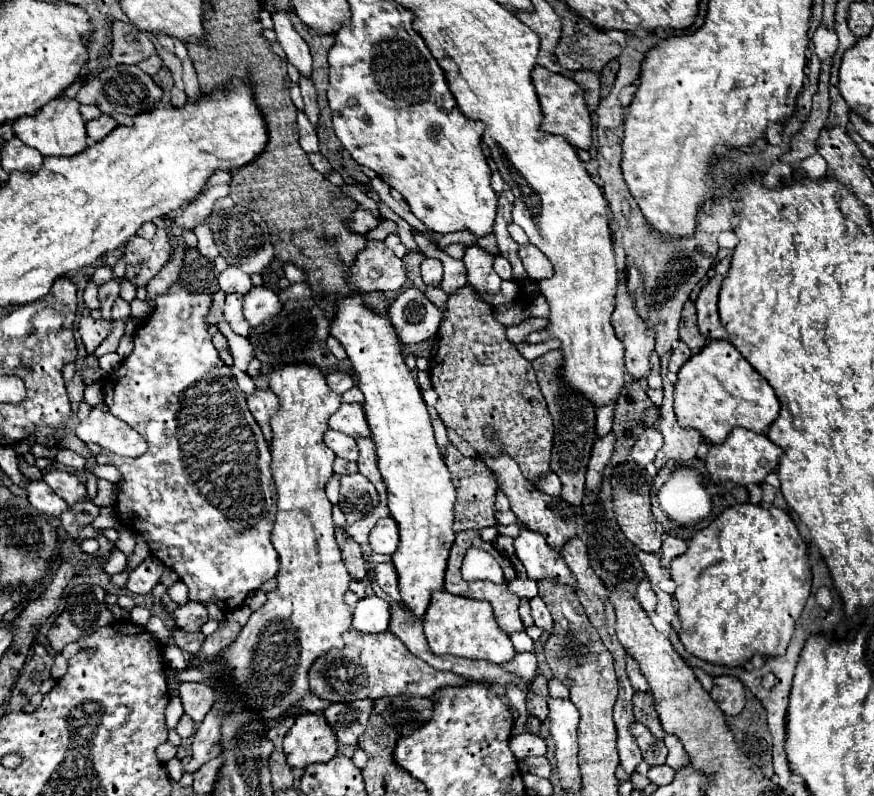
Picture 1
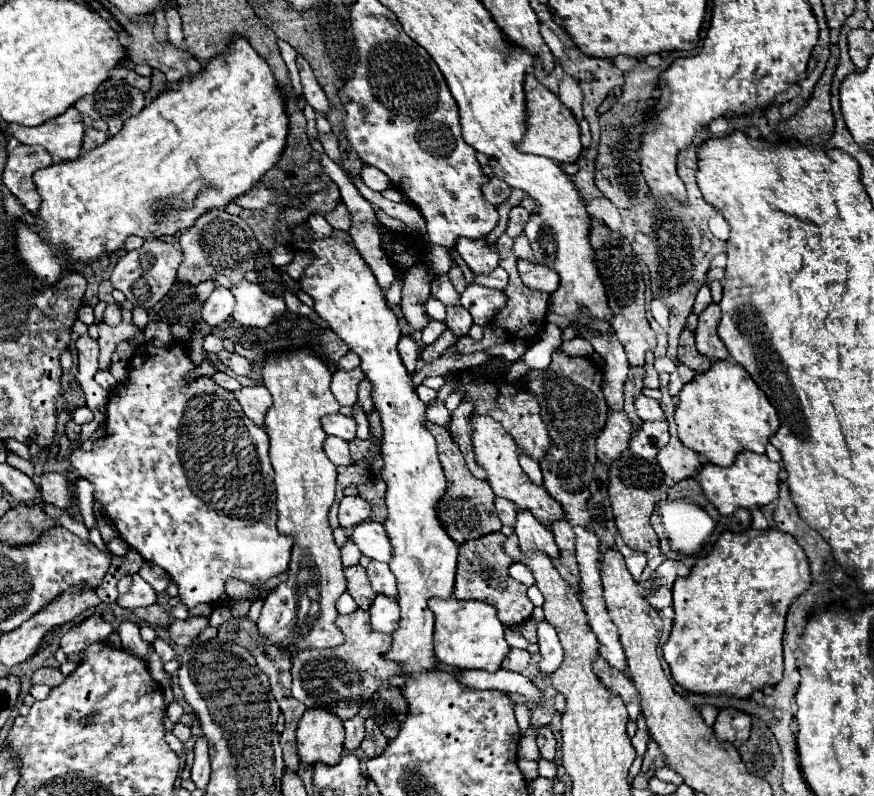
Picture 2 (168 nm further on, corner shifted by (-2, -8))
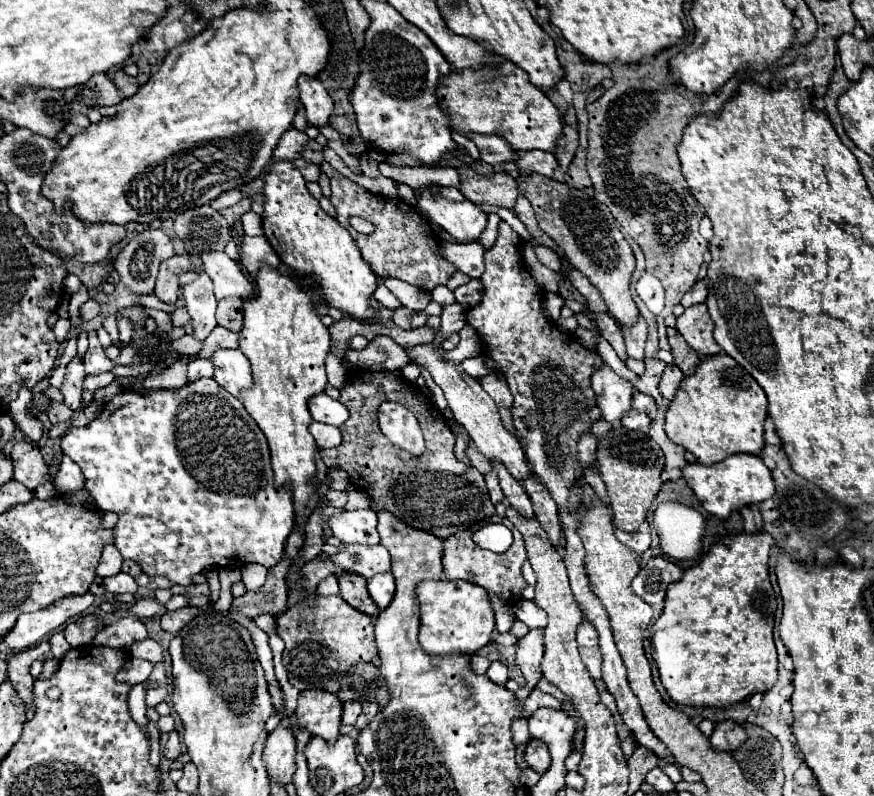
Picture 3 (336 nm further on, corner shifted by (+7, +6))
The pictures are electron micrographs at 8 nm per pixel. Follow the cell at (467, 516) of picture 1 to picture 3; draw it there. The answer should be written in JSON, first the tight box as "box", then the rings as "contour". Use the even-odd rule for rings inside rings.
{"box":[320,368,496,540],"contour":[[[350,368],[346,374],[346,386],[340,390],[338,400],[350,412],[350,418],[340,426],[344,440],[336,448],[320,450],[320,456],[328,468],[346,470],[348,478],[368,492],[374,512],[388,510],[396,514],[396,518],[402,518],[404,524],[430,532],[440,540],[458,530],[466,530],[496,512],[488,498],[484,476],[474,466],[456,460],[456,438],[444,416],[438,412],[438,406],[408,380],[388,372],[382,374]],[[384,400],[400,402],[416,414],[426,438],[426,452],[422,456],[406,454],[384,438],[376,422],[378,406]]]}

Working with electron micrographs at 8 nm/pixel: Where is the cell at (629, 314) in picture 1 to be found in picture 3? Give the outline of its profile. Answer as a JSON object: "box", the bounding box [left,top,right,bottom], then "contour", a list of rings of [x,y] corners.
{"box":[516,174,638,326],"contour":[[[520,174],[516,184],[518,192],[532,204],[540,228],[564,250],[568,262],[588,276],[590,282],[602,292],[608,312],[616,318],[616,322],[622,326],[632,326],[638,318],[638,308],[630,296],[630,276],[634,272],[636,260],[608,206],[564,182],[540,174]]]}

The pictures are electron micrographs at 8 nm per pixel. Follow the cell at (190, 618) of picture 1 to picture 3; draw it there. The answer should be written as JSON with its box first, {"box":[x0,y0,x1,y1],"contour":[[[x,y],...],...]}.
{"box":[162,606,198,634],"contour":[[[192,606],[174,610],[174,612],[166,612],[166,614],[162,616],[162,630],[170,632],[170,634],[176,634],[176,632],[182,630],[190,620],[194,620],[196,614],[198,614],[198,608],[192,608]]]}

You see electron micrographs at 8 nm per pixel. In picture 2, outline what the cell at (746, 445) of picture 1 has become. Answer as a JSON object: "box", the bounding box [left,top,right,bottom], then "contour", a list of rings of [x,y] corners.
{"box":[701,450,781,516],"contour":[[[743,450],[737,454],[735,464],[731,466],[715,466],[711,462],[703,464],[701,486],[705,496],[717,506],[717,510],[725,516],[731,516],[737,508],[753,508],[773,502],[779,496],[779,470],[781,466],[769,460],[765,454]]]}

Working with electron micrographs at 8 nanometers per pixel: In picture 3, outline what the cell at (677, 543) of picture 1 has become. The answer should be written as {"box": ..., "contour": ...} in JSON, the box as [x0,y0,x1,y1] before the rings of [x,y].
{"box":[632,556,682,606],"contour":[[[654,556],[648,566],[644,566],[632,582],[632,590],[646,600],[650,606],[662,604],[666,598],[668,584],[678,582],[682,578],[682,570],[670,562],[668,558]]]}

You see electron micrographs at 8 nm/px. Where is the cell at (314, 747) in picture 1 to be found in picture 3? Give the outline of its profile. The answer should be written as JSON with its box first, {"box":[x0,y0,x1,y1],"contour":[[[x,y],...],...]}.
{"box":[296,690,342,744],"contour":[[[304,690],[298,698],[296,716],[300,728],[308,730],[312,736],[324,738],[328,744],[336,742],[340,736],[342,702],[336,694],[326,690]]]}

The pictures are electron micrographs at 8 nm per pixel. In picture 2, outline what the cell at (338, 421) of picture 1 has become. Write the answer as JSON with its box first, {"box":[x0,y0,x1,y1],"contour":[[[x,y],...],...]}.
{"box":[321,414,357,442],"contour":[[[343,414],[325,416],[321,420],[321,426],[325,428],[325,432],[329,436],[339,436],[339,438],[343,438],[347,442],[355,438],[355,430],[357,430],[357,422],[351,416],[343,416]]]}

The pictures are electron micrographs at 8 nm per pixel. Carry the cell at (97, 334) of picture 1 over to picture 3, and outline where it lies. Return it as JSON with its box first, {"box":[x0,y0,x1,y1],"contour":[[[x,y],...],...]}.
{"box":[60,356,84,410],"contour":[[[76,356],[68,366],[66,366],[66,376],[64,376],[64,384],[60,388],[60,392],[64,394],[64,404],[70,410],[78,410],[82,404],[82,384],[84,384],[84,364],[82,360]]]}

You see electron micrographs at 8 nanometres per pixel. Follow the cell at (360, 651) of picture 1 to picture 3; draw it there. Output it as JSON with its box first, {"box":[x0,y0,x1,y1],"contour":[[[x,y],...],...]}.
{"box":[278,596,374,694],"contour":[[[318,596],[316,606],[292,606],[278,616],[278,636],[284,640],[284,666],[298,690],[320,688],[336,694],[340,678],[358,662],[374,658],[374,618],[354,610],[342,596]]]}

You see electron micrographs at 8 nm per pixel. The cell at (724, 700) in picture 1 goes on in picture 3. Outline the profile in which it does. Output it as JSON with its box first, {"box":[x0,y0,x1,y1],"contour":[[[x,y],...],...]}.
{"box":[710,720,746,752],"contour":[[[732,720],[716,724],[714,734],[710,738],[712,748],[716,752],[734,752],[736,748],[740,748],[744,744],[744,740],[746,740],[744,728],[738,726],[736,722],[732,722]]]}

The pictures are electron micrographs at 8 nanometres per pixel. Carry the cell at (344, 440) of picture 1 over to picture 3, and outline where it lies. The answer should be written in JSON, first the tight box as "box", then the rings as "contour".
{"box":[310,422,342,448],"contour":[[[312,422],[310,424],[310,434],[314,436],[318,448],[334,448],[334,446],[340,446],[342,442],[342,434],[340,434],[340,428],[336,426],[330,426],[330,424],[322,424],[322,422]]]}

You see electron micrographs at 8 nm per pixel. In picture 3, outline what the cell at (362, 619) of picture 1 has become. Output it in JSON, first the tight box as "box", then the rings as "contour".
{"box":[368,572,396,610],"contour":[[[390,572],[376,574],[368,580],[368,592],[380,610],[384,610],[392,602],[394,590],[396,590],[396,584],[394,584],[394,578]]]}

